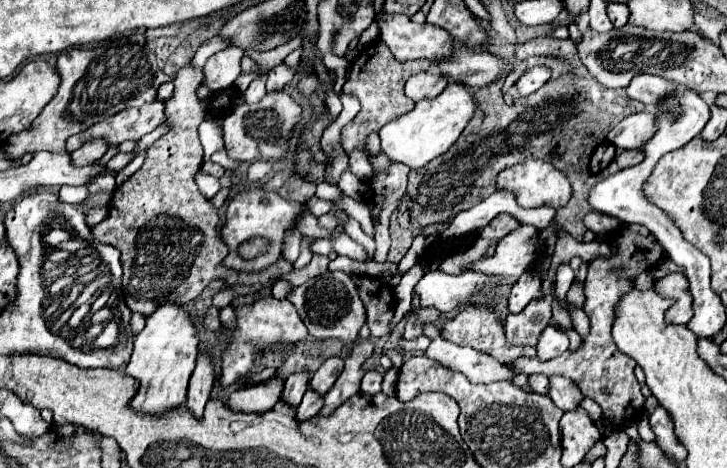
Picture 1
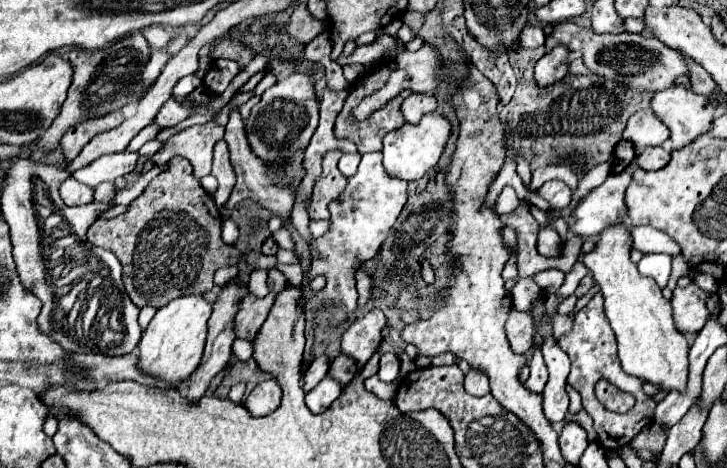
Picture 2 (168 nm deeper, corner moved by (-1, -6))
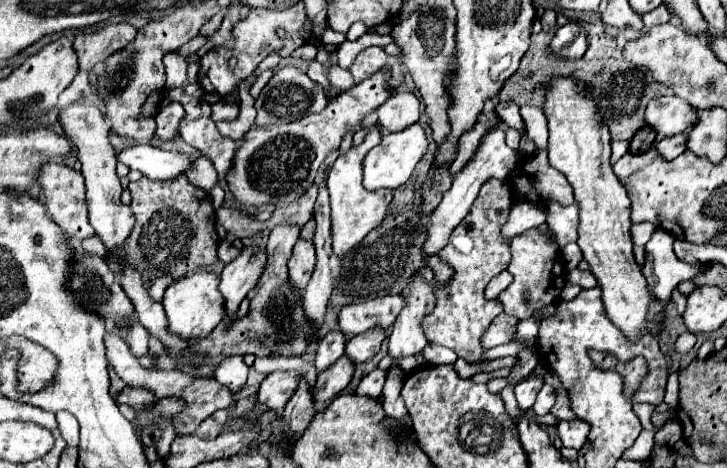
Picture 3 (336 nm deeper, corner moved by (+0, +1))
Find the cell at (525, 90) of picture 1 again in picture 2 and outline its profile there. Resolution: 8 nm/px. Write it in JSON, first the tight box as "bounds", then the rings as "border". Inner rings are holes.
{"bounds":[536,45,570,87],"border":[[[560,45],[560,47],[554,47],[550,53],[546,53],[538,63],[536,63],[536,83],[546,87],[546,85],[552,85],[560,79],[564,79],[564,75],[568,73],[566,69],[566,63],[568,63],[568,55],[570,55],[570,49]]]}

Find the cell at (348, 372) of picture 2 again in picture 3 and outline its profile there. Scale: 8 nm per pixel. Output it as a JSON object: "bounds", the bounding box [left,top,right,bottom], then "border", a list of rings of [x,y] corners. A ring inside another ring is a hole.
{"bounds":[345,332,385,364],"border":[[[365,332],[363,336],[353,336],[345,344],[345,356],[353,364],[361,364],[361,362],[373,358],[381,348],[383,336],[385,336],[385,332]]]}

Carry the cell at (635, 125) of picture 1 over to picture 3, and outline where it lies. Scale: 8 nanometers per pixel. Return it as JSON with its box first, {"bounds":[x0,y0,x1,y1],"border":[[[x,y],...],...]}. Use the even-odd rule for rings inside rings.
{"bounds":[645,96,695,138],"border":[[[659,96],[645,108],[645,124],[651,126],[657,138],[681,134],[695,122],[695,108],[677,96]]]}

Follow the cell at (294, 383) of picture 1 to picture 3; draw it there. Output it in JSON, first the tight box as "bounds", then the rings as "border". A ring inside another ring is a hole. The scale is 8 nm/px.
{"bounds":[315,332,345,372],"border":[[[329,332],[327,336],[323,336],[317,344],[317,354],[315,354],[317,372],[323,372],[333,362],[337,362],[343,356],[343,348],[345,348],[345,336],[341,332]]]}

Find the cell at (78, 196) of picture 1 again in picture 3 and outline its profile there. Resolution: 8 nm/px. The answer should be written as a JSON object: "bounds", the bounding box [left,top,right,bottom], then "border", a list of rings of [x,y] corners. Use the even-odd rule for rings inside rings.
{"bounds":[39,162,95,240],"border":[[[51,162],[43,166],[43,172],[39,174],[41,180],[41,188],[43,188],[43,198],[45,198],[45,206],[49,210],[49,214],[53,216],[53,220],[71,236],[77,240],[89,238],[95,234],[95,230],[89,224],[89,216],[87,216],[87,200],[85,200],[85,184],[83,184],[83,176],[81,172]]]}

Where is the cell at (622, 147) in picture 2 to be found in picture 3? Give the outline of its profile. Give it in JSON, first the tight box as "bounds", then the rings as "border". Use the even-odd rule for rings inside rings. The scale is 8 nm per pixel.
{"bounds":[629,126,655,154],"border":[[[643,126],[635,132],[635,136],[631,138],[631,144],[629,144],[629,152],[631,154],[639,154],[639,152],[645,152],[651,148],[651,144],[655,142],[655,132],[651,132],[651,128]]]}

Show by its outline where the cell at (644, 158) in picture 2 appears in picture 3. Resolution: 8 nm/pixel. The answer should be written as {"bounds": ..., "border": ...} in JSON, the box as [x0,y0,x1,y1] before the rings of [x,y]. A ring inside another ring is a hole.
{"bounds":[653,134,685,160],"border":[[[675,134],[675,136],[663,138],[663,140],[655,140],[653,148],[661,154],[661,158],[673,160],[685,150],[685,134]]]}

